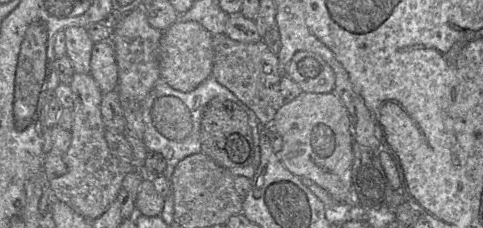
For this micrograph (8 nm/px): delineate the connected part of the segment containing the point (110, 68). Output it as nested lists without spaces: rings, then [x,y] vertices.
[[[102,41],[93,45],[90,75],[94,78],[103,94],[117,91],[117,63],[114,48],[110,41]]]

